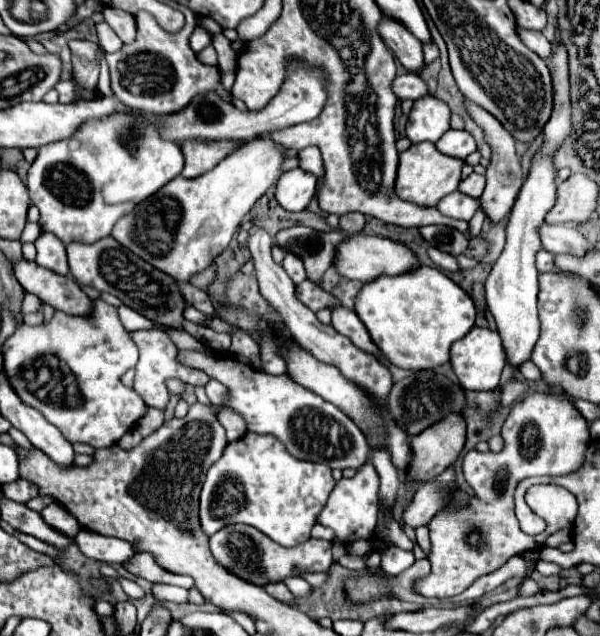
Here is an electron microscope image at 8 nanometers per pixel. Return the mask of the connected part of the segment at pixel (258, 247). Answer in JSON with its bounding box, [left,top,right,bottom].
[248,229,392,401]

